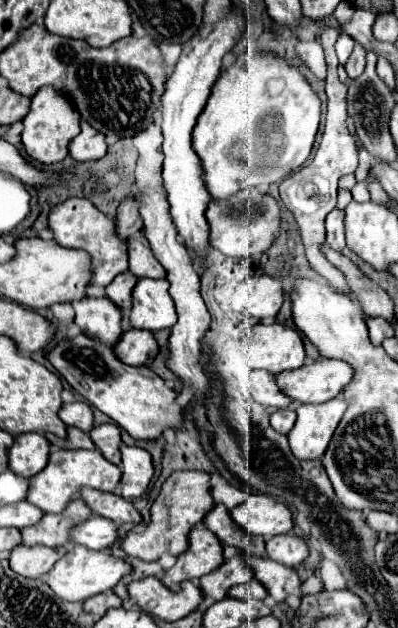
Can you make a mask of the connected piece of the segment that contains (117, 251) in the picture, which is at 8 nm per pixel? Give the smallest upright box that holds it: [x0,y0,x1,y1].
[49,198,127,286]

